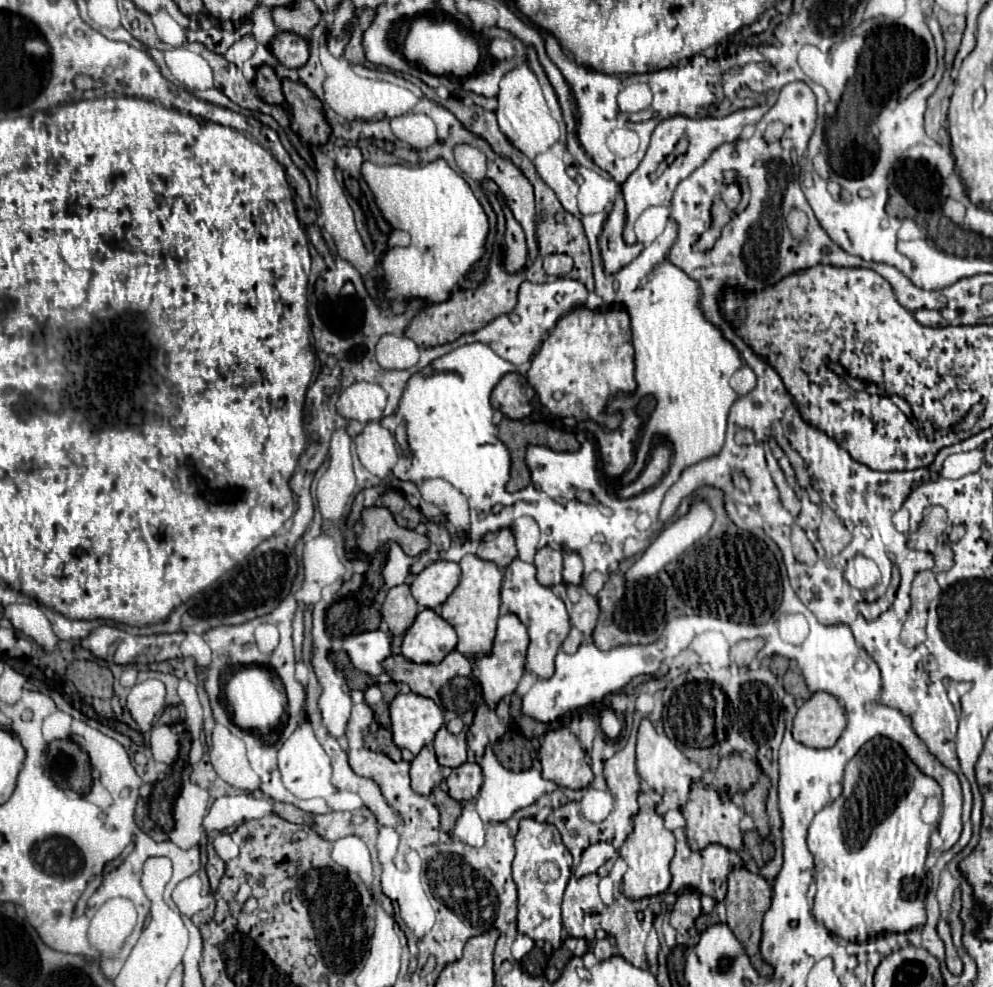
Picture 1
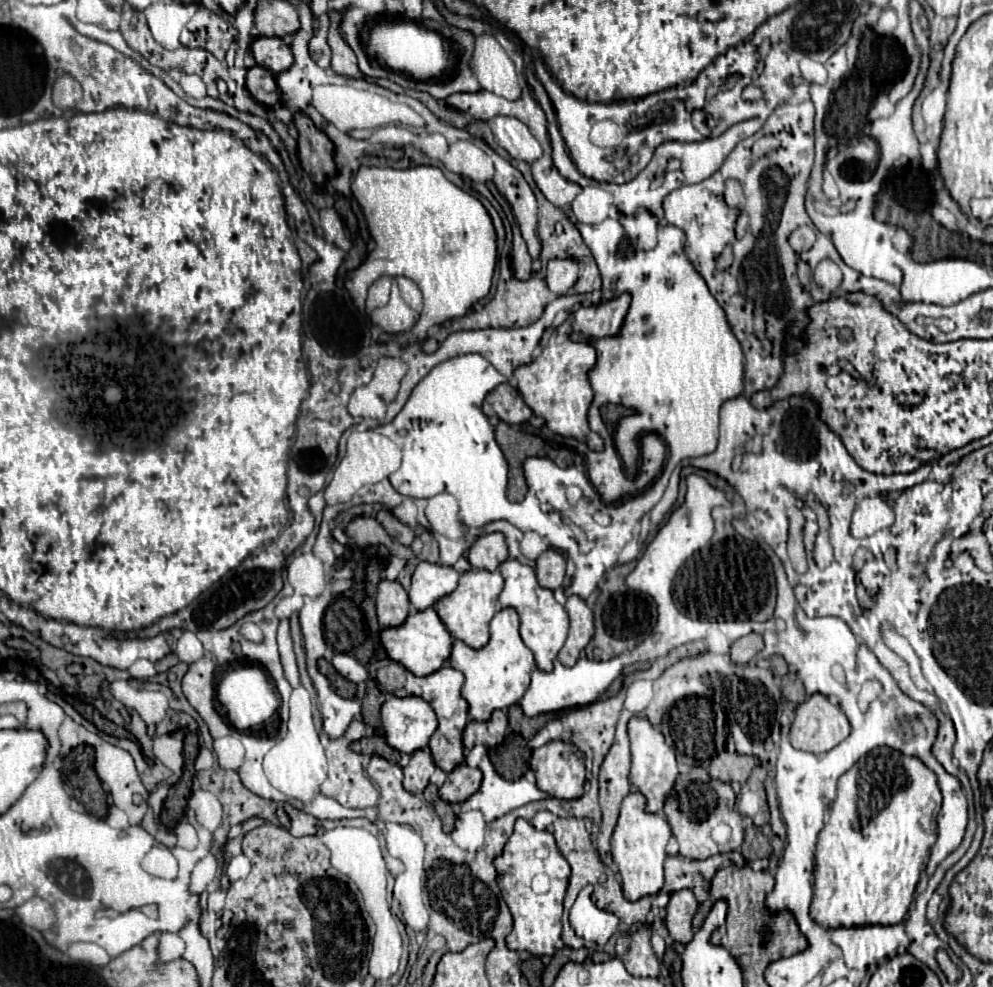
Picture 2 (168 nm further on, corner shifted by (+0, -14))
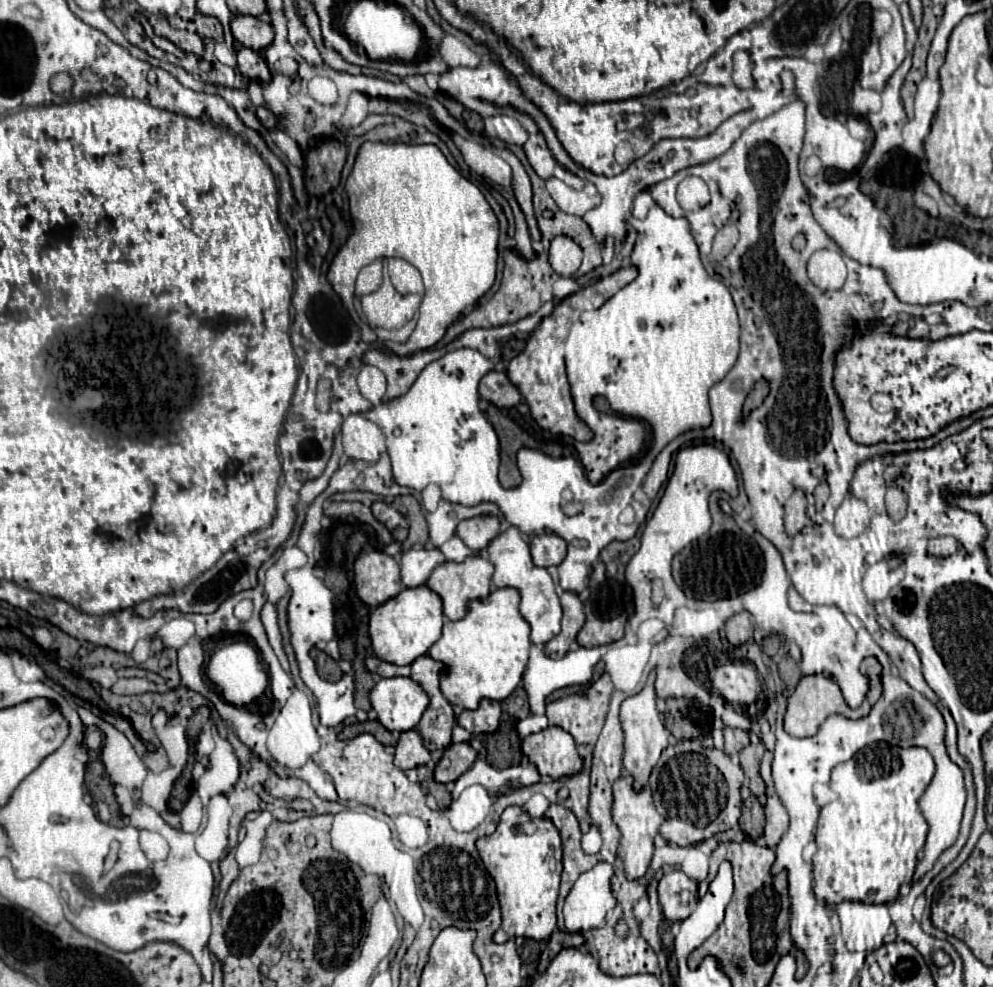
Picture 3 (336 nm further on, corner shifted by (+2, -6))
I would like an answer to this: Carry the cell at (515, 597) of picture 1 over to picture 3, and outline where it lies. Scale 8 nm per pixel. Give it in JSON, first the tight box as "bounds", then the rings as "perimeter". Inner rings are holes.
{"bounds":[488,526,562,644],"perimeter":[[[508,526],[498,538],[494,538],[488,546],[488,560],[494,564],[492,582],[496,588],[516,588],[520,592],[520,614],[530,624],[530,640],[534,644],[548,644],[556,634],[560,634],[560,620],[562,620],[562,606],[560,598],[554,590],[552,576],[546,568],[538,568],[532,562],[530,548],[522,540],[520,530],[516,526]]]}

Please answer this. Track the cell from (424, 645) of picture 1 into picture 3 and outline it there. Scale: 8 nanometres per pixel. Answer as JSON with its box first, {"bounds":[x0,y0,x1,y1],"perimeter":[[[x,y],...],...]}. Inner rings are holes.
{"bounds":[370,586,444,664],"perimeter":[[[428,586],[406,588],[396,598],[378,606],[370,616],[370,636],[372,636],[372,652],[386,662],[392,664],[412,664],[416,658],[428,654],[430,646],[440,638],[444,624],[442,600]]]}

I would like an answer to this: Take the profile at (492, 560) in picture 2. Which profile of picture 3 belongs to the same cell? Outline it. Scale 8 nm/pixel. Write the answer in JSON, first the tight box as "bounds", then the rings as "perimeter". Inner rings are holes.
{"bounds":[456,516,500,552],"perimeter":[[[478,516],[472,520],[464,520],[458,524],[456,534],[470,550],[480,552],[488,548],[488,544],[496,536],[500,536],[500,520],[496,516]]]}

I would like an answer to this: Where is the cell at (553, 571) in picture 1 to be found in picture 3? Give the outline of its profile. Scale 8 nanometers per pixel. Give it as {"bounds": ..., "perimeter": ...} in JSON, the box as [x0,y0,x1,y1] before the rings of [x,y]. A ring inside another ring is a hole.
{"bounds":[530,534,566,568],"perimeter":[[[540,534],[540,536],[532,536],[530,550],[536,566],[542,568],[560,566],[566,556],[566,542],[556,534]]]}

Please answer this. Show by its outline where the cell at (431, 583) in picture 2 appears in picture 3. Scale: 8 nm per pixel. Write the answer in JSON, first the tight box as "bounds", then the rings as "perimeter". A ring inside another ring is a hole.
{"bounds":[402,548,446,588],"perimeter":[[[420,548],[420,550],[408,550],[402,554],[402,582],[406,588],[418,588],[424,586],[436,566],[442,566],[446,562],[444,554],[438,548]]]}

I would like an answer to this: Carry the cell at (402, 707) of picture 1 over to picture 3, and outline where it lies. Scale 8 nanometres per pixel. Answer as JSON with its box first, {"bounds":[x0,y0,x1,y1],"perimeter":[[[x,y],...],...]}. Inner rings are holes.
{"bounds":[370,678,428,732],"perimeter":[[[380,678],[370,692],[380,724],[390,732],[414,730],[428,706],[428,696],[410,678]]]}

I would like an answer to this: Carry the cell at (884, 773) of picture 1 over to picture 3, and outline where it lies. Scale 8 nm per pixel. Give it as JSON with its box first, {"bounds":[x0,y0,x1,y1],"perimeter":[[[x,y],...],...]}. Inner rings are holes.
{"bounds":[814,742,934,904],"perimeter":[[[874,742],[832,770],[830,788],[838,798],[822,808],[816,830],[818,852],[814,856],[814,894],[820,902],[888,904],[898,898],[900,886],[912,880],[918,852],[928,836],[928,822],[924,820],[918,802],[932,782],[934,770],[934,760],[926,748],[900,748],[888,742]]]}

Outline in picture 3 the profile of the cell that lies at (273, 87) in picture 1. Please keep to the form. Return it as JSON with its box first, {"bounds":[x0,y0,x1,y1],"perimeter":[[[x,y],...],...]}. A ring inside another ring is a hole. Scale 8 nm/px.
{"bounds":[238,48,272,84],"perimeter":[[[240,48],[238,50],[238,68],[244,78],[248,80],[258,80],[262,84],[268,84],[272,80],[272,74],[266,66],[266,60],[262,54],[250,50],[250,48]]]}

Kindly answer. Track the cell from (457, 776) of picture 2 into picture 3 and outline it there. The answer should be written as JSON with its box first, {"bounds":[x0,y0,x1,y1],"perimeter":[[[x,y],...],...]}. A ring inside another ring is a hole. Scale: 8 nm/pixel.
{"bounds":[434,744,476,784],"perimeter":[[[450,744],[434,770],[434,780],[440,784],[456,782],[476,760],[476,750],[468,744]]]}

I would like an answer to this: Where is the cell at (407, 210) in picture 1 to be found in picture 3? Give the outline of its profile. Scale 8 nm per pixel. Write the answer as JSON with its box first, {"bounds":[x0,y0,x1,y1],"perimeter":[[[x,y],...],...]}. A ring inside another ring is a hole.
{"bounds":[328,142,498,356],"perimeter":[[[364,142],[364,144],[360,146],[360,150],[358,150],[356,164],[354,164],[354,168],[352,168],[348,180],[346,180],[346,194],[348,194],[348,200],[350,200],[350,214],[352,214],[354,232],[352,232],[352,236],[346,240],[346,244],[340,248],[340,252],[336,254],[336,258],[332,260],[330,270],[328,270],[328,282],[330,282],[332,288],[338,292],[338,296],[340,296],[342,302],[344,302],[344,306],[348,308],[348,312],[354,312],[354,284],[356,284],[358,272],[360,272],[364,266],[372,264],[372,262],[378,260],[378,258],[402,258],[402,260],[410,262],[412,266],[416,266],[416,268],[420,270],[422,280],[424,280],[424,286],[426,286],[426,294],[424,294],[424,300],[422,300],[422,304],[420,304],[420,318],[418,318],[418,324],[416,324],[414,332],[410,334],[410,338],[408,338],[406,342],[402,342],[402,344],[398,344],[398,342],[386,342],[386,346],[388,346],[392,352],[396,352],[398,356],[406,356],[406,354],[412,354],[412,352],[426,350],[426,348],[434,346],[434,344],[444,336],[448,324],[450,324],[454,318],[458,318],[460,312],[462,312],[466,306],[474,304],[480,296],[484,296],[484,294],[492,288],[492,284],[494,284],[494,278],[496,278],[496,260],[498,260],[498,250],[496,250],[496,248],[498,248],[498,220],[496,220],[490,204],[486,202],[484,194],[482,194],[472,182],[468,182],[464,176],[460,176],[460,174],[448,164],[446,156],[444,156],[434,144],[432,144],[432,146],[412,146],[412,144],[408,146],[408,144]]]}

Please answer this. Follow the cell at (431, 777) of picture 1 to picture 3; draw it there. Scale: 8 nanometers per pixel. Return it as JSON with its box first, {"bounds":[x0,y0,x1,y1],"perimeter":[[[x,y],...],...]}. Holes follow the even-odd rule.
{"bounds":[394,730,430,770],"perimeter":[[[408,730],[400,734],[400,740],[396,744],[394,764],[400,770],[412,770],[418,766],[424,766],[430,762],[430,752],[426,750],[420,734],[416,730]]]}

